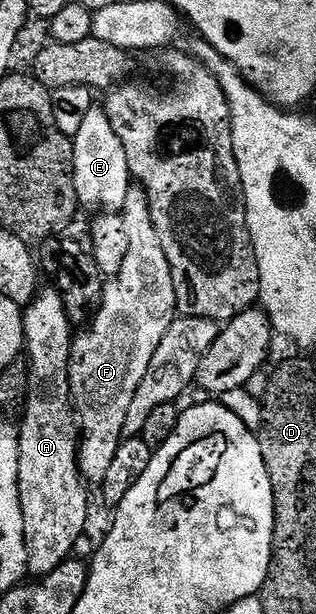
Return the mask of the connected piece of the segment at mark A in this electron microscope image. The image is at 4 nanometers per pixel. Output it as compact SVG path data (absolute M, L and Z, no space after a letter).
M51 285L45 288L23 312L28 400L18 423L18 493L24 522L27 574L34 575L32 577L54 573L69 562L76 544L85 538L84 526L88 523L89 488L80 476L78 420L68 380L68 367L73 361L74 328L56 288Z

